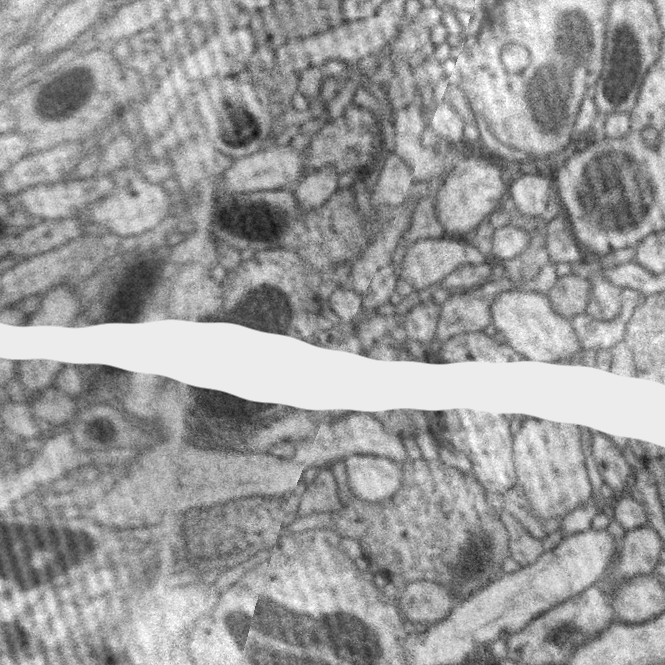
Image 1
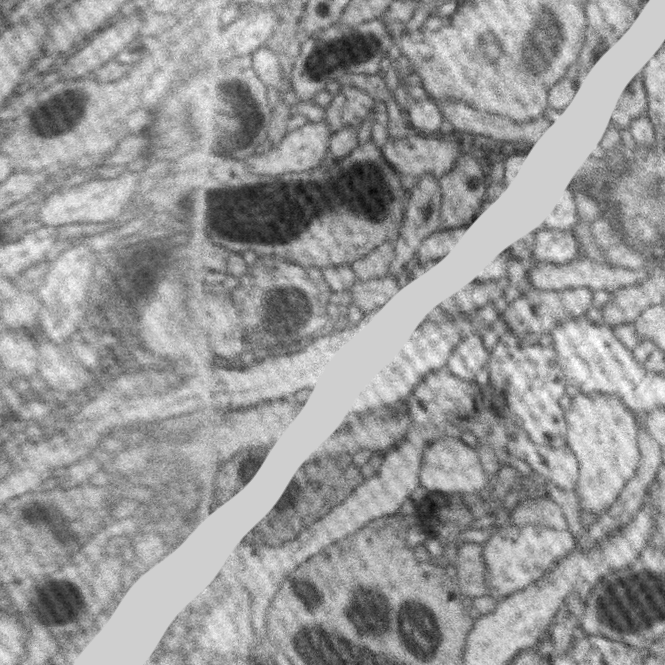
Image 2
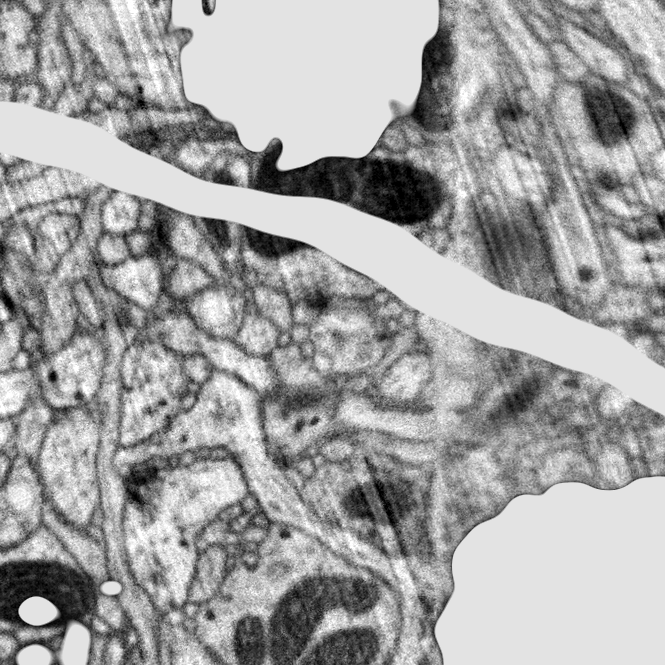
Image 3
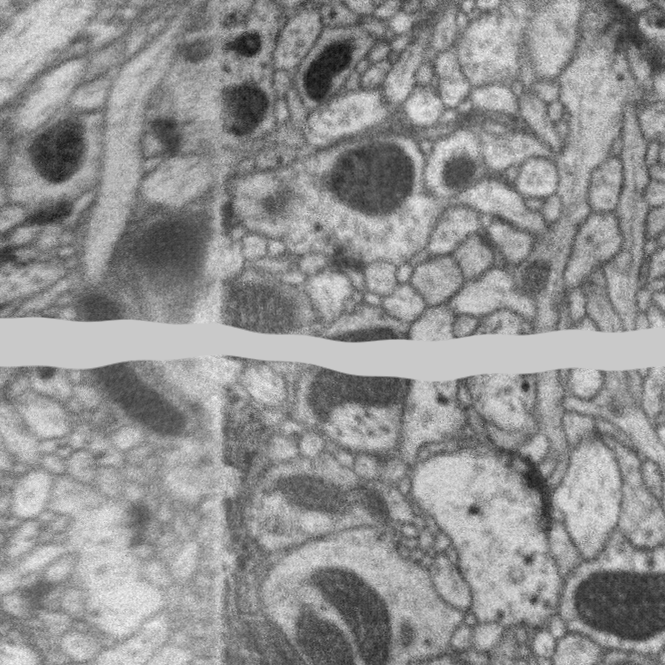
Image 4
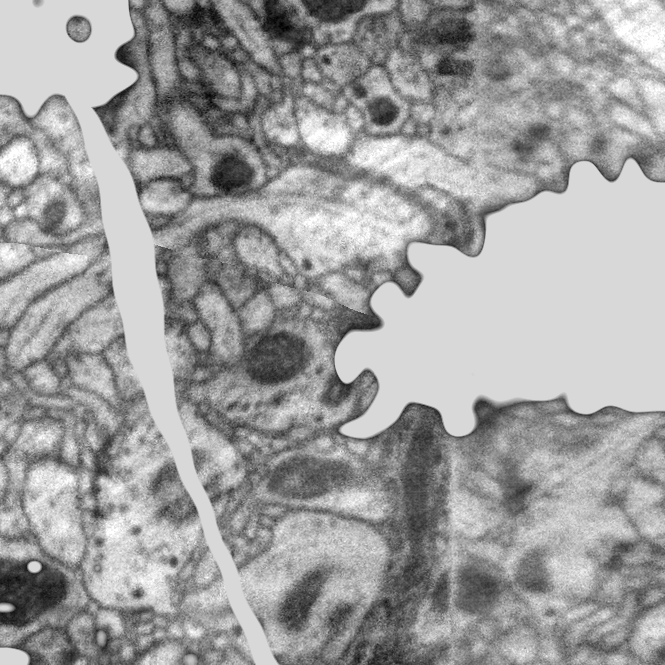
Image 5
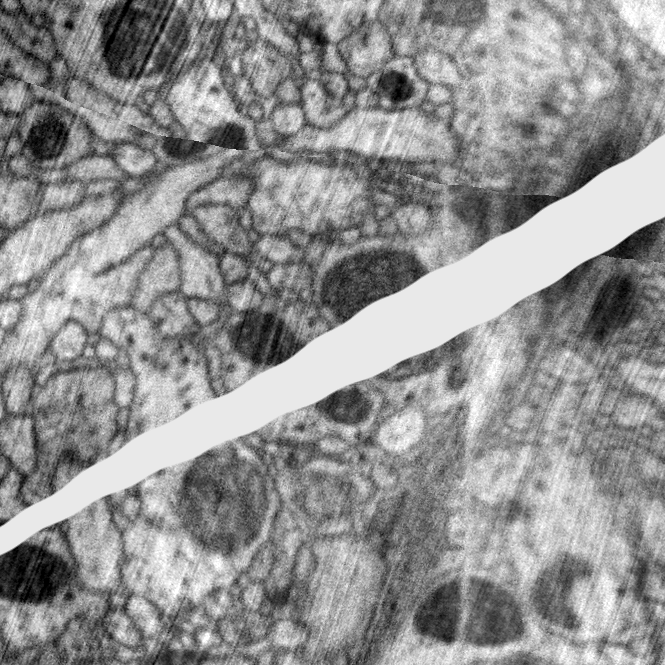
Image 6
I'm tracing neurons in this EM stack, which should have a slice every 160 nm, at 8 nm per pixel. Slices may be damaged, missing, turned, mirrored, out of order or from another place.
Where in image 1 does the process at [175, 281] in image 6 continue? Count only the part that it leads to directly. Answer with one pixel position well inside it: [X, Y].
[427, 263]

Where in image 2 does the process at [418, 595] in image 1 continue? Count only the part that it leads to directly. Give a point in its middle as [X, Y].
[471, 564]

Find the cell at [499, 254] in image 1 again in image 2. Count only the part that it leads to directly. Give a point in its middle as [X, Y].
[556, 247]

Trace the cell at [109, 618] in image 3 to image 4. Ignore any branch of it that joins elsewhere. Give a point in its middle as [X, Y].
[568, 556]

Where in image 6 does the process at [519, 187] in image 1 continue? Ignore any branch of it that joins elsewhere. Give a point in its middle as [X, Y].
[133, 162]

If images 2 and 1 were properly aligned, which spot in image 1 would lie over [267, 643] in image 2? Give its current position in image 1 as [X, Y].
[188, 661]

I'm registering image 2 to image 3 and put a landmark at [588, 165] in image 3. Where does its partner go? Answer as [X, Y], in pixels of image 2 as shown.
[69, 176]

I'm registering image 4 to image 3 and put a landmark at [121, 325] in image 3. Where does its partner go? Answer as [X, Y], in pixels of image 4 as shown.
[534, 286]

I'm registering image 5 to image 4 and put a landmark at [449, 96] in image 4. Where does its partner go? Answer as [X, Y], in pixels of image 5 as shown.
[251, 117]

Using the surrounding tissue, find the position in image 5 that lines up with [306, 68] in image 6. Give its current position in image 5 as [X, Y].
[285, 79]

